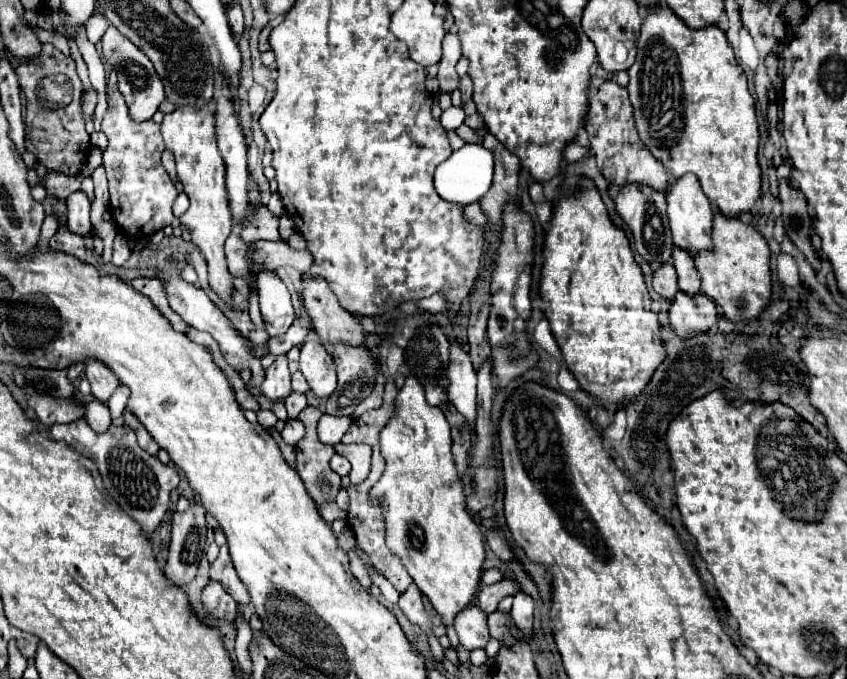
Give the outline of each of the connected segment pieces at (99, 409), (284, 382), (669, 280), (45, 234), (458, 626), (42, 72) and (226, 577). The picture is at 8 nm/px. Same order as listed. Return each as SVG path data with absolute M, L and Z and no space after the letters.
M92 401L86 405L86 413L84 413L86 421L90 423L90 427L96 433L104 433L110 427L110 411L104 403L100 401Z
M286 355L278 357L272 367L266 369L266 377L260 385L260 391L266 399L270 401L278 401L278 399L286 399L290 395L290 371L288 371L288 361Z
M670 263L668 265L660 265L654 271L652 285L654 285L654 291L660 297L664 297L668 301L674 301L674 297L678 293L678 283L676 283L676 271L674 271L674 267Z
M46 215L44 223L42 223L42 233L40 233L40 239L50 239L58 229L58 219L54 215Z
M476 605L458 613L458 617L454 621L454 629L460 637L460 645L464 645L468 651L484 649L486 643L490 641L486 619L488 619L488 615Z
M42 45L40 61L26 61L18 67L22 73L22 81L28 89L28 117L30 127L30 143L26 149L36 155L38 163L42 163L48 171L64 173L64 175L78 175L90 151L90 137L84 129L84 115L82 115L82 83L76 73L76 63L72 57L66 57L52 45Z
M228 545L220 547L220 553L218 553L216 561L210 565L210 579L218 581L226 589L226 593L230 593L234 597L234 601L240 607L250 603L246 585L240 581L240 577L236 575L236 569L232 565L232 559L230 559L230 553L228 553Z

